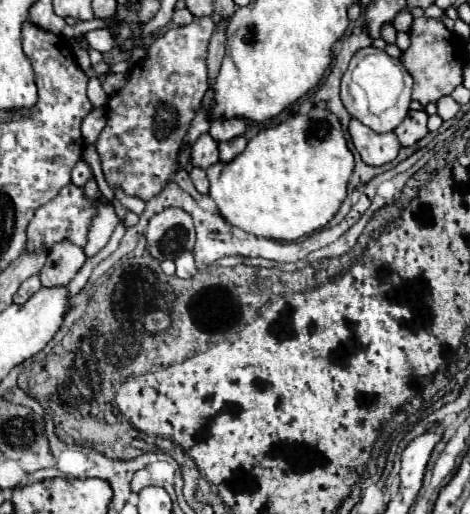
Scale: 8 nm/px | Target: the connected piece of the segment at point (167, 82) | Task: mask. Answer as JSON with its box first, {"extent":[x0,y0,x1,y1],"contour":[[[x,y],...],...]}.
{"extent":[95,18,215,202],"contour":[[[201,18],[187,26],[177,26],[167,30],[163,36],[155,38],[155,42],[147,48],[145,62],[137,62],[131,68],[127,84],[119,92],[109,96],[107,126],[103,128],[99,140],[95,142],[109,188],[121,188],[125,194],[137,196],[137,198],[143,198],[143,202],[149,202],[167,186],[171,176],[177,172],[183,138],[207,90],[205,58],[207,58],[207,46],[213,30],[215,26],[211,18]]]}

